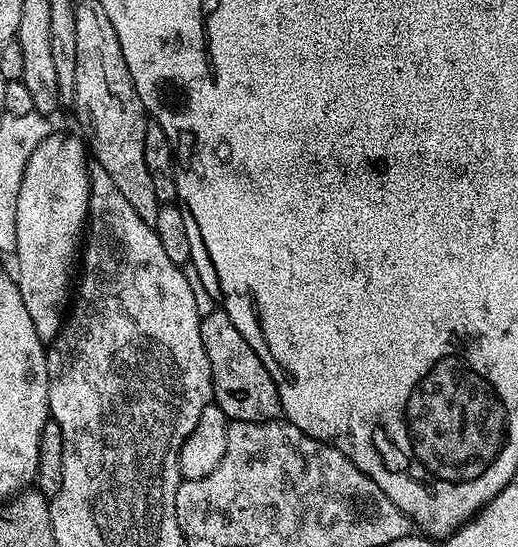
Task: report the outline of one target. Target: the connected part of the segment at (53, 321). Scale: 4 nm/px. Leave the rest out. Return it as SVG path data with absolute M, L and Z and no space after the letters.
M58 131L45 137L24 167L20 195L16 197L16 280L20 299L24 299L32 327L36 327L36 335L43 343L53 341L63 327L72 297L70 276L75 276L80 242L88 225L88 149L83 138L78 137Z

